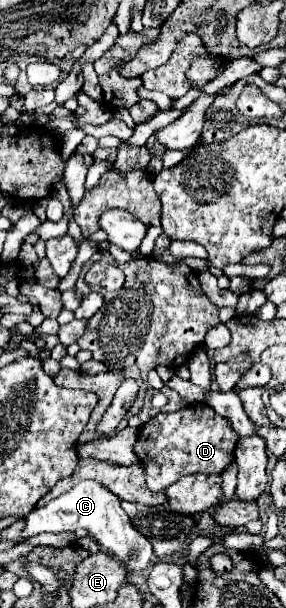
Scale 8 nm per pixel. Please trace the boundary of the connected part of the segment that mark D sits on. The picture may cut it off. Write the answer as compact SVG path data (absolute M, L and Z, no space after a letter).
M192 404L178 412L150 418L140 428L134 452L144 466L148 488L152 492L162 492L186 474L220 474L234 460L236 440L238 434L228 426L228 420L220 418L206 404Z

